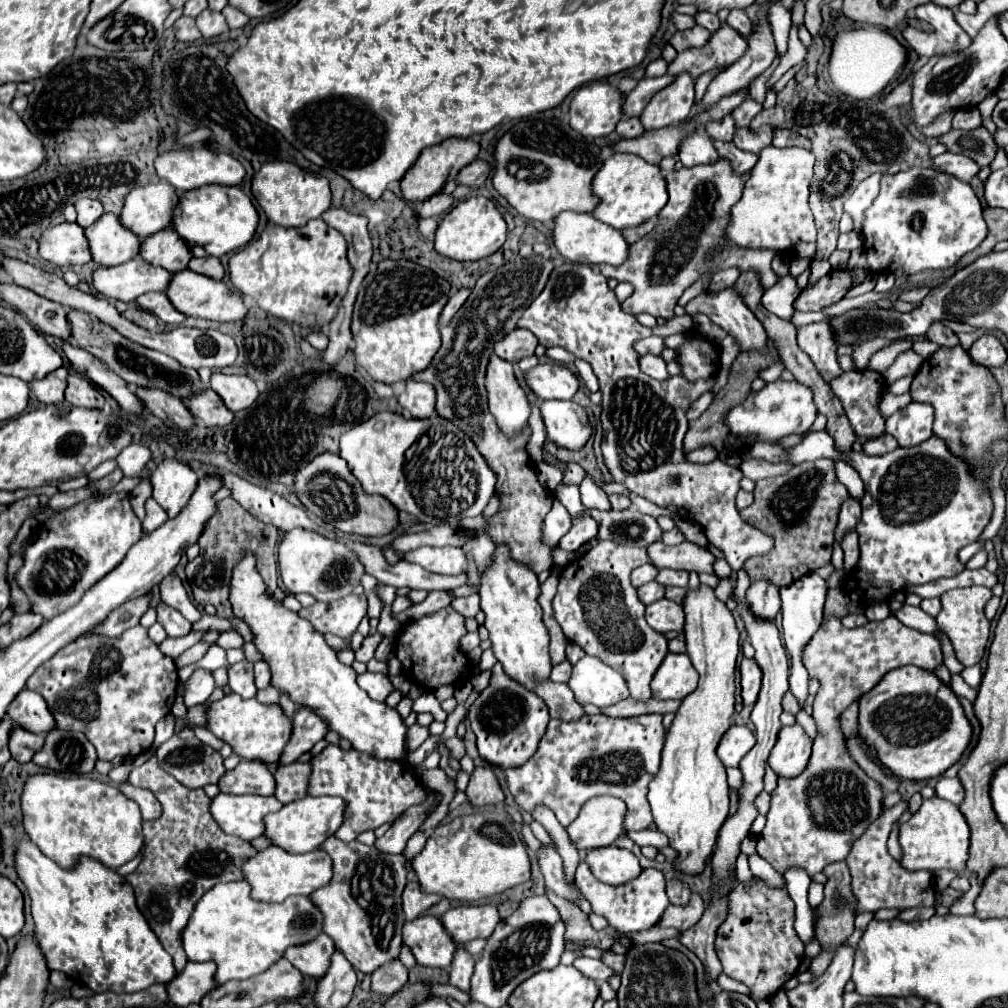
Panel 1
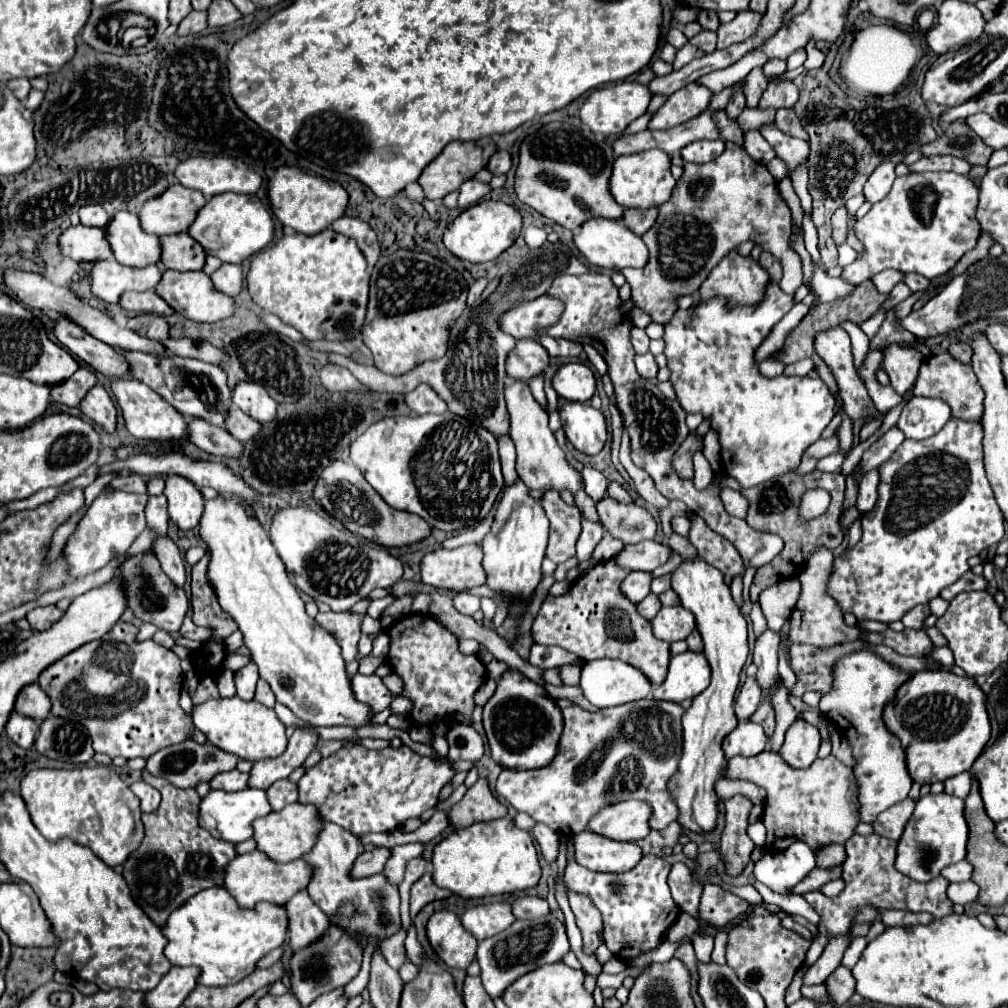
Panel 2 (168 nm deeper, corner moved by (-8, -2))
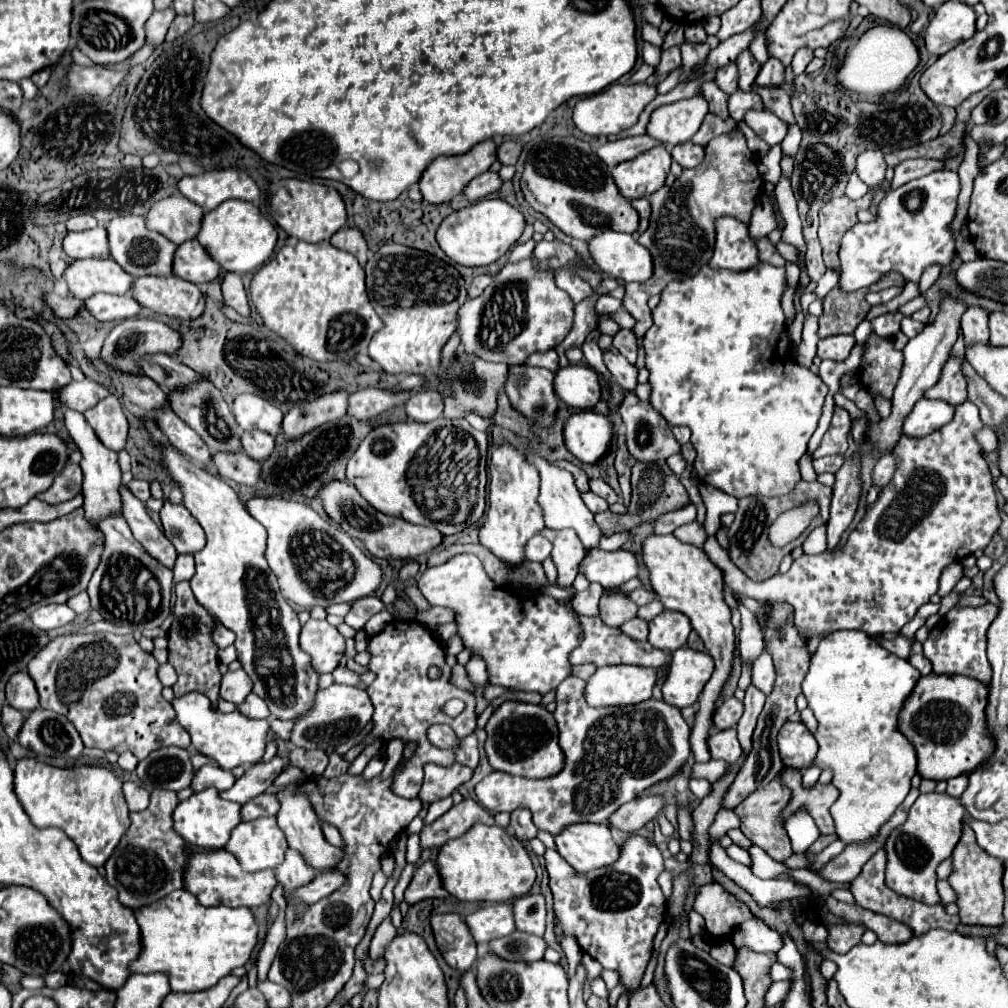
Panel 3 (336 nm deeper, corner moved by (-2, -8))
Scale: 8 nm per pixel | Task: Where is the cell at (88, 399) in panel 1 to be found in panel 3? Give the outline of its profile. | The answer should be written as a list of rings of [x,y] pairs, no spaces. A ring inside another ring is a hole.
[[[107,396],[95,408],[85,410],[83,414],[107,448],[115,452],[125,448],[129,424],[127,424],[127,418],[123,414],[123,408],[117,396]]]

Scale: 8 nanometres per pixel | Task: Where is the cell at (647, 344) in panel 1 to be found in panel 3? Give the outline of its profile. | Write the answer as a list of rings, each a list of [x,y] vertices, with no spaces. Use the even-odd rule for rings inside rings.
[[[621,330],[613,336],[613,346],[631,362],[635,364],[637,360],[637,338],[631,330]]]

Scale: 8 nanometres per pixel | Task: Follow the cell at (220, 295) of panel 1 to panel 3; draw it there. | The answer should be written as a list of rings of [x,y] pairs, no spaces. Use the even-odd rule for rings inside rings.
[[[145,276],[133,282],[133,298],[155,314],[193,320],[203,314],[201,290],[179,276]]]

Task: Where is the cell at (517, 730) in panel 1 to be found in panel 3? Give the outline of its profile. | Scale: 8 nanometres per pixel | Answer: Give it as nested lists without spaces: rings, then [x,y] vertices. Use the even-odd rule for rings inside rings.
[[[505,702],[489,718],[485,732],[487,732],[485,752],[489,764],[495,770],[515,774],[515,776],[525,776],[525,778],[549,778],[555,776],[559,768],[563,768],[565,754],[557,742],[559,730],[553,714],[547,712],[543,706]]]

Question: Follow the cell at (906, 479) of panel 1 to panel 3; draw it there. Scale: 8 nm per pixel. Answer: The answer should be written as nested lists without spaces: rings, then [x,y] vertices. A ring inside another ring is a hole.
[[[965,400],[955,410],[955,418],[941,430],[923,438],[901,438],[893,454],[897,454],[897,472],[891,484],[883,486],[879,498],[867,508],[865,518],[849,534],[843,548],[823,552],[817,556],[803,554],[793,562],[787,574],[775,574],[765,582],[747,580],[747,576],[731,564],[729,554],[719,546],[715,536],[709,536],[703,550],[725,574],[725,586],[733,592],[755,600],[785,600],[795,608],[797,630],[807,638],[825,636],[837,630],[861,630],[869,636],[899,632],[939,588],[939,576],[955,558],[965,558],[975,550],[985,550],[993,534],[1001,526],[997,496],[989,466],[983,458],[981,446],[975,442],[973,432],[981,428],[979,410],[973,402]]]

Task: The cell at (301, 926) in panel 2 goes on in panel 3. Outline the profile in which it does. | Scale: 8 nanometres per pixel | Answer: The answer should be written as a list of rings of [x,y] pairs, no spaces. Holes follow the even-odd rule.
[[[287,848],[285,862],[275,868],[275,876],[279,882],[283,882],[285,892],[307,884],[309,880],[315,878],[315,874],[317,872],[313,872],[313,868],[309,868],[309,864],[305,864],[305,858],[301,856],[301,852],[297,852],[293,848]]]

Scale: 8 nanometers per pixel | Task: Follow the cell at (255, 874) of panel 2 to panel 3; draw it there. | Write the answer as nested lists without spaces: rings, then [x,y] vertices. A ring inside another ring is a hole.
[[[215,850],[215,852],[191,852],[187,856],[187,864],[185,864],[185,890],[191,892],[203,906],[261,906],[261,904],[269,904],[271,898],[271,890],[277,884],[275,872],[273,870],[261,870],[255,874],[249,874],[245,870],[241,870],[239,862],[235,856],[231,856],[231,852],[227,850]]]

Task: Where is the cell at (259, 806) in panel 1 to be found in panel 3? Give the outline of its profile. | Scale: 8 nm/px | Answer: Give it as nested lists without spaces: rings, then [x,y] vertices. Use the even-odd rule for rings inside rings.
[[[207,788],[181,800],[173,810],[173,830],[193,848],[223,848],[229,840],[231,830],[241,822],[241,806],[229,800],[221,800],[215,788]]]

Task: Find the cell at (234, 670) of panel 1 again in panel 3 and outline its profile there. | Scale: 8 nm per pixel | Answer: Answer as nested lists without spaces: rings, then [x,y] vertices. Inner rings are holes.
[[[243,670],[223,674],[221,690],[219,690],[219,696],[223,700],[229,700],[233,704],[241,704],[249,692],[251,692],[251,680]]]

